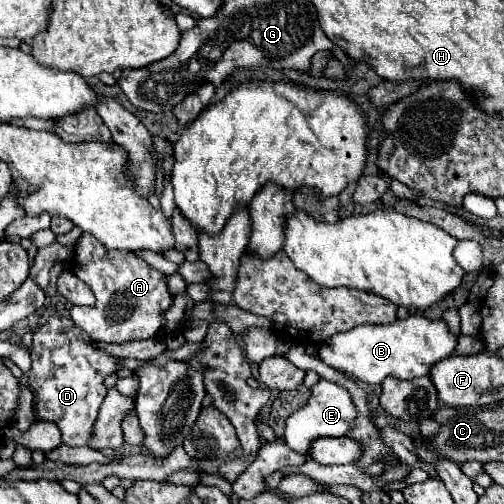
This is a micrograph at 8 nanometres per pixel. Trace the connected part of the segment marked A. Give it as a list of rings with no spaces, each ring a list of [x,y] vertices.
[[[84,232],[74,246],[74,274],[92,288],[96,304],[74,306],[70,318],[96,342],[122,344],[130,340],[146,340],[162,330],[162,312],[172,306],[174,296],[168,292],[166,274],[148,266],[134,252],[108,250],[92,234]]]

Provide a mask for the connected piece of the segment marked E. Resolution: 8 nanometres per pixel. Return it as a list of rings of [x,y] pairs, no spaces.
[[[320,378],[312,386],[312,396],[310,396],[308,404],[304,408],[296,410],[286,420],[284,440],[292,450],[296,450],[300,454],[308,454],[308,448],[316,438],[320,438],[320,436],[344,436],[354,426],[354,418],[356,418],[356,408],[352,404],[350,392],[336,382]]]

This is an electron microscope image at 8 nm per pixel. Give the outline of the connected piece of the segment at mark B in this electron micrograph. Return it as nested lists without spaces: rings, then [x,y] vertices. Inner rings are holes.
[[[424,316],[396,318],[390,326],[356,326],[350,332],[332,336],[322,348],[320,358],[336,368],[352,374],[356,380],[366,384],[382,384],[386,376],[396,376],[398,380],[412,380],[426,376],[434,362],[440,362],[456,350],[458,336],[450,332],[444,320],[430,320]],[[450,344],[450,350],[448,350]]]

